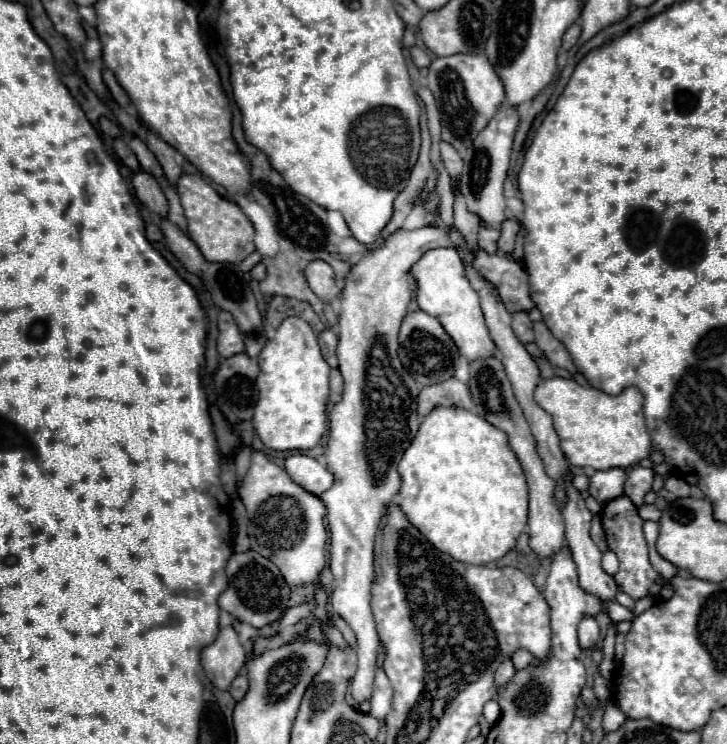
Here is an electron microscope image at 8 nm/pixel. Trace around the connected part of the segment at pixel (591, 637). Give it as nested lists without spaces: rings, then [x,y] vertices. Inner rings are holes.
[[[583,617],[579,621],[579,645],[583,649],[589,649],[589,647],[595,647],[595,643],[599,641],[599,625],[593,617]]]

